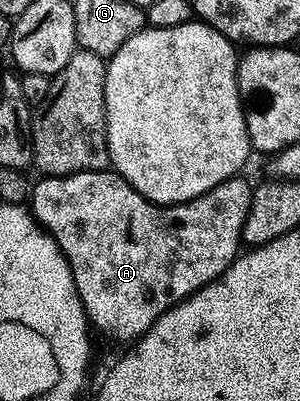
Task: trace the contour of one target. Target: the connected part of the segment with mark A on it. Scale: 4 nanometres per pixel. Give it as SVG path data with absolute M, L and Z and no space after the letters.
M113 169L77 171L74 175L39 178L39 183L37 180L33 184L29 206L34 218L66 254L87 320L114 339L134 341L169 307L175 307L213 279L219 279L238 258L243 246L244 221L254 196L252 183L242 178L224 181L187 203L163 205L148 201Z

